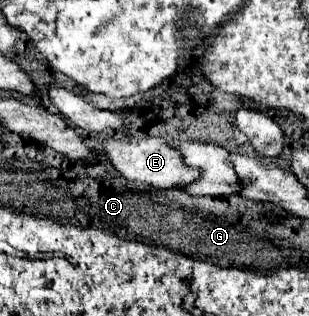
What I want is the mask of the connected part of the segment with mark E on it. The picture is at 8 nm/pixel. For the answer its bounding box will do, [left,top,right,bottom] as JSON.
[104,137,202,189]

